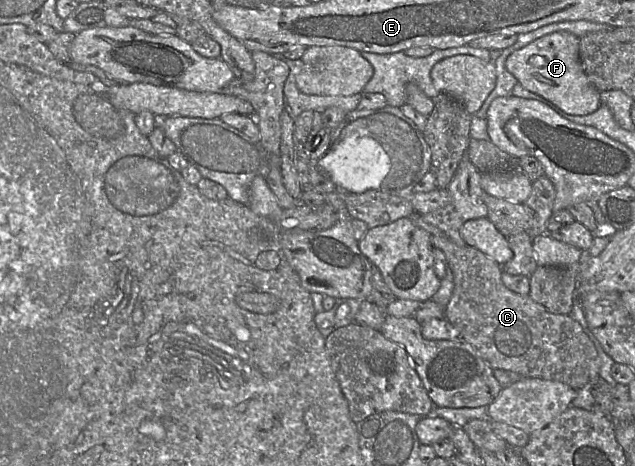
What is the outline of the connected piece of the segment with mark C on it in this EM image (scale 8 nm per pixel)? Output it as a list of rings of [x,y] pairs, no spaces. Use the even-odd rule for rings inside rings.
[[[418,212],[408,216],[430,235],[433,247],[441,249],[453,273],[454,290],[445,308],[445,319],[460,332],[460,338],[471,344],[478,355],[493,369],[503,369],[522,377],[538,377],[560,381],[577,390],[599,376],[601,358],[581,325],[569,314],[554,314],[529,295],[508,289],[502,281],[502,266],[477,248],[453,242],[441,229],[423,220]]]

